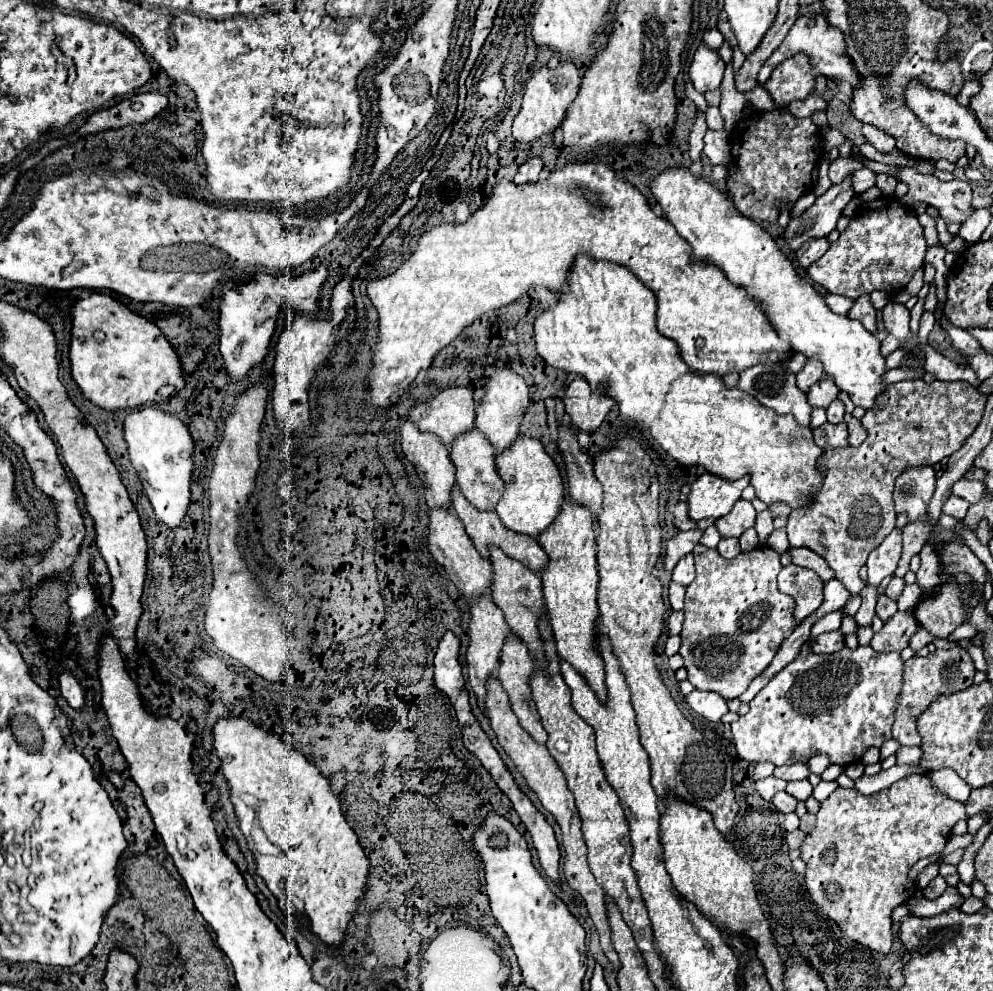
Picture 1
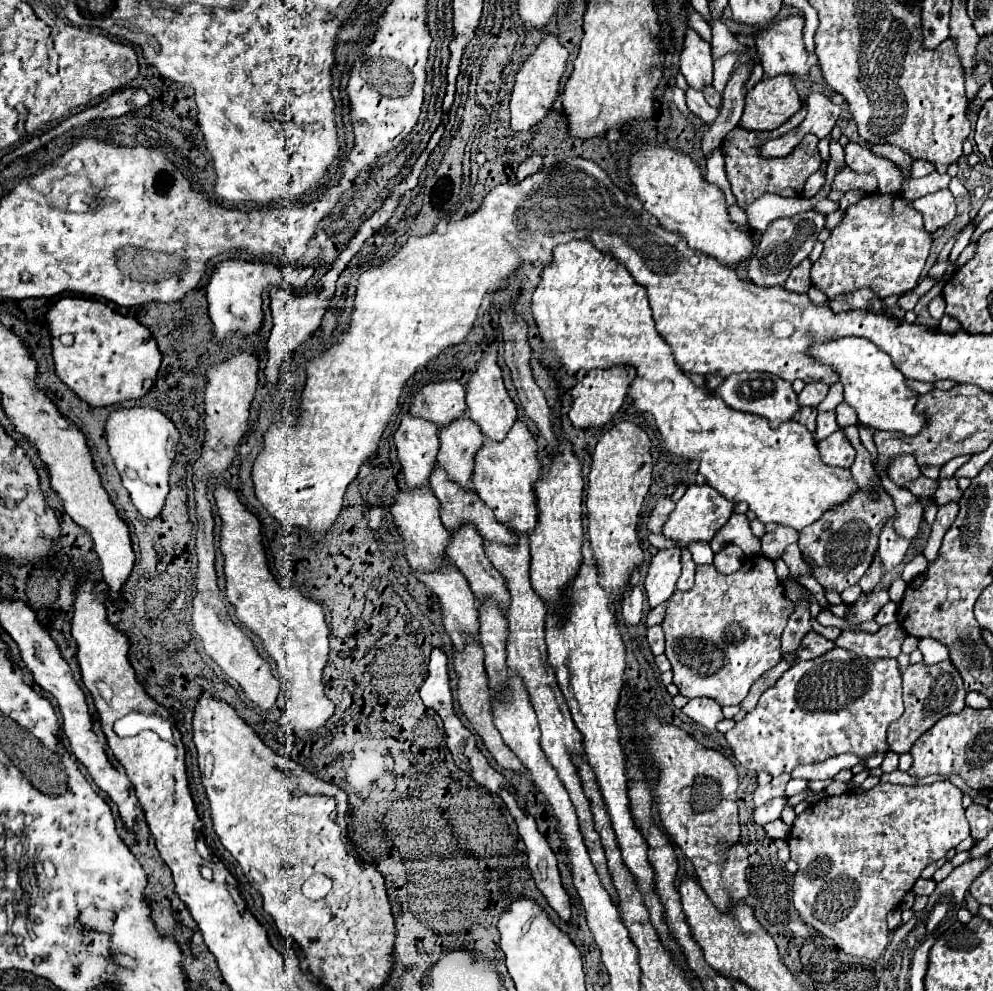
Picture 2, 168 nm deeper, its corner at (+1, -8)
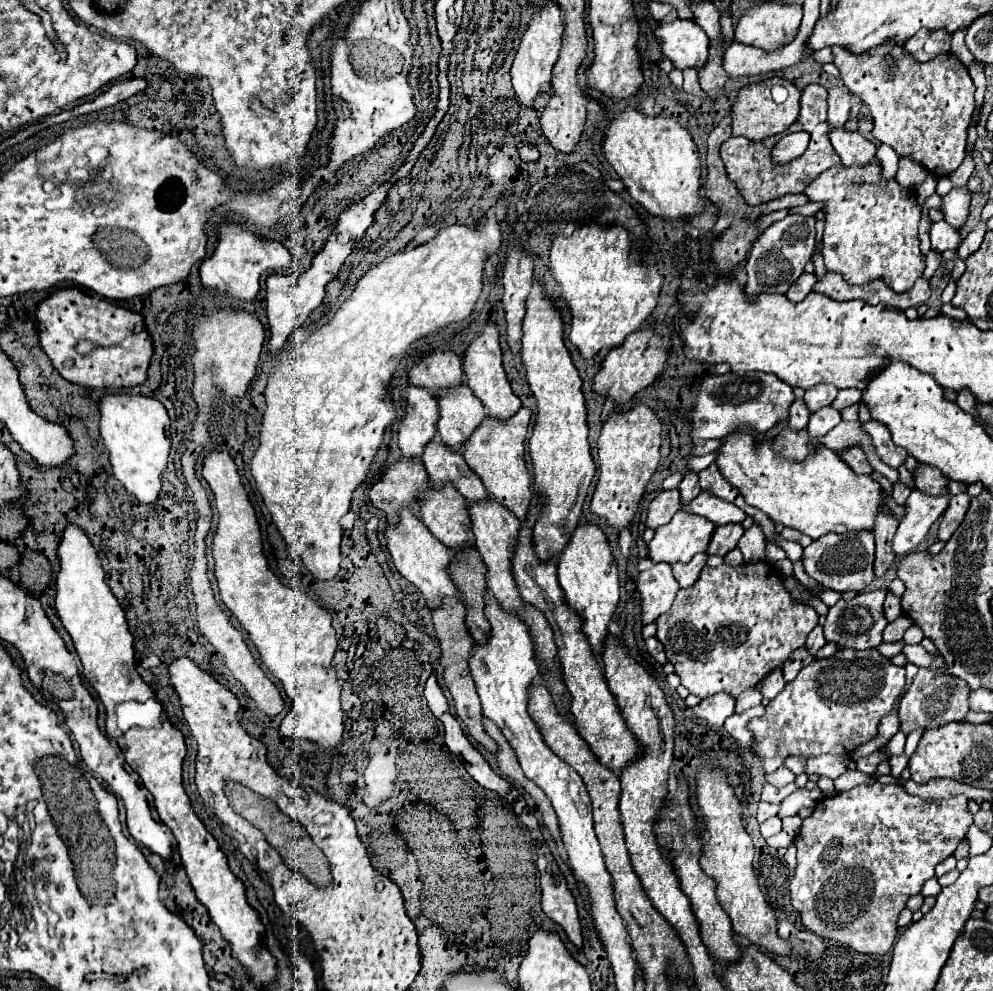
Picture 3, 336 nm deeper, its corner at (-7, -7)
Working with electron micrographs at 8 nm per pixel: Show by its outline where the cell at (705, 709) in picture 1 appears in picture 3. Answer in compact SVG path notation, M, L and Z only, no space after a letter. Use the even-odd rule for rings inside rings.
M717 693L713 697L703 699L693 711L697 713L697 717L701 717L711 727L723 727L725 719L735 713L735 697Z

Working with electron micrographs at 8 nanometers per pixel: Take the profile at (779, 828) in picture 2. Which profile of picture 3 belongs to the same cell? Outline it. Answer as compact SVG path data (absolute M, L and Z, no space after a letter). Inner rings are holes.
M771 817L765 823L761 823L761 835L765 839L771 837L771 835L775 835L775 833L779 833L779 831L781 831L781 819L779 817Z

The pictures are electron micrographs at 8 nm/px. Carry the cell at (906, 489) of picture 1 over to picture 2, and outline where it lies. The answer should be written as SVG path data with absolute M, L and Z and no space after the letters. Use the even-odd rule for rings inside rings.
M899 456L897 460L893 460L889 464L889 478L899 486L905 488L909 482L917 480L921 476L921 470L917 466L917 462L913 460L913 456Z

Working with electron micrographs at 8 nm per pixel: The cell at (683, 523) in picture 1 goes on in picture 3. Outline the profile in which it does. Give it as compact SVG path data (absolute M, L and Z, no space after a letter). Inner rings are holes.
M671 489L671 491L661 491L651 503L649 503L649 511L647 511L647 521L645 525L651 529L657 529L665 523L671 521L671 517L679 511L679 489Z

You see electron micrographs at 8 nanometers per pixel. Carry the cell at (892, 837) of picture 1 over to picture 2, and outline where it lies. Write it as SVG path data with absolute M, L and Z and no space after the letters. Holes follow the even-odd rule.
M949 780L927 786L879 782L865 794L847 792L841 796L827 796L823 802L811 804L797 816L787 840L791 858L799 864L793 878L793 904L805 924L831 938L839 948L843 948L843 952L877 960L889 944L889 930L887 922L875 920L885 920L893 908L901 906L903 896L911 892L927 864L937 862L947 854L947 850L955 848L969 836L961 798L963 792Z

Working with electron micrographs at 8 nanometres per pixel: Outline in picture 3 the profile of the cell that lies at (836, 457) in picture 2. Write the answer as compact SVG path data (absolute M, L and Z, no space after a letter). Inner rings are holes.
M857 447L845 451L845 453L841 455L841 459L843 459L857 475L871 475L871 473L873 473L873 467L869 465L865 453L863 453L861 449L857 449Z

